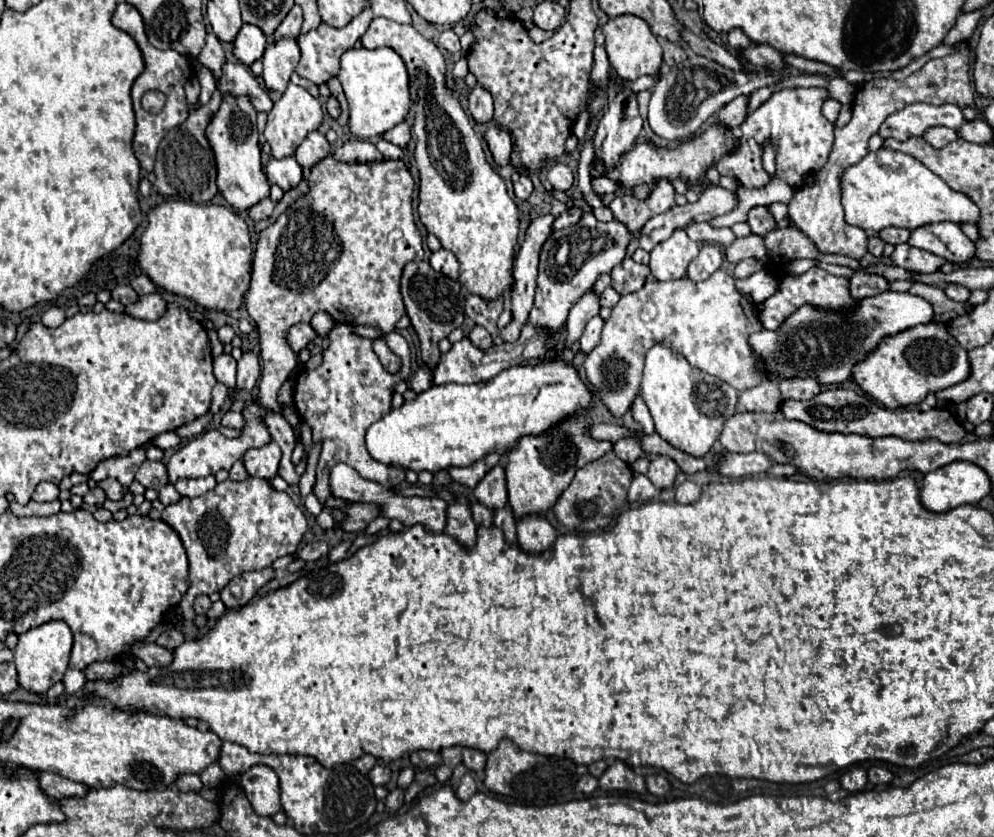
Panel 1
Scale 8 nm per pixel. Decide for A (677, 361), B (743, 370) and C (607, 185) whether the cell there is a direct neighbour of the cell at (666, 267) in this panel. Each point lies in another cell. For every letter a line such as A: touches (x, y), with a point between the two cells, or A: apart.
A: apart
B: touches (670, 280)
C: apart

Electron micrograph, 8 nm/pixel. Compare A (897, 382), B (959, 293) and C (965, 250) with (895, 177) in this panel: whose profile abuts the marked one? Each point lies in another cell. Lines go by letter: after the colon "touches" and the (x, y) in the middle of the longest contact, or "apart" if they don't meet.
A: apart
B: apart
C: touches (936, 222)

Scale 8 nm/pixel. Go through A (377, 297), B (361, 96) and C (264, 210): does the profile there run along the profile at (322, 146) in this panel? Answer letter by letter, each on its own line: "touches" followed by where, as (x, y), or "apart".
A: touches (316, 162)
B: apart
C: apart

